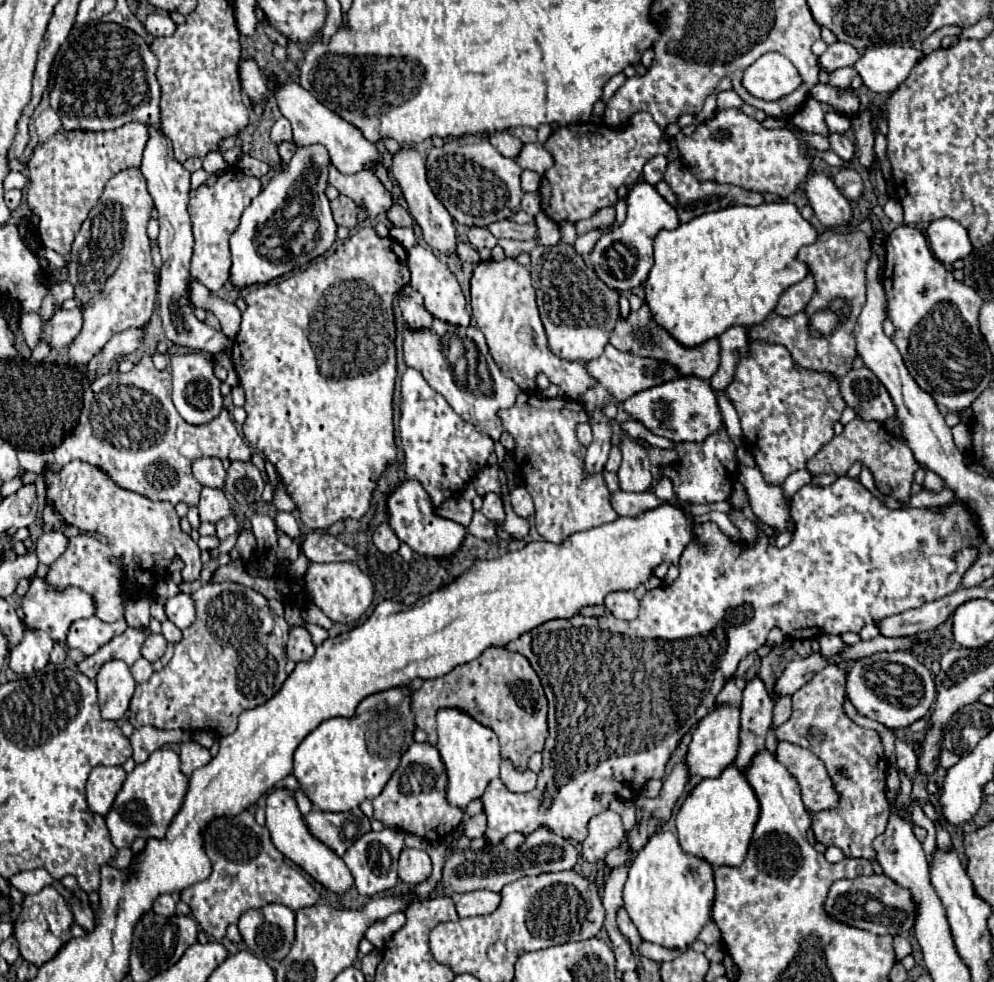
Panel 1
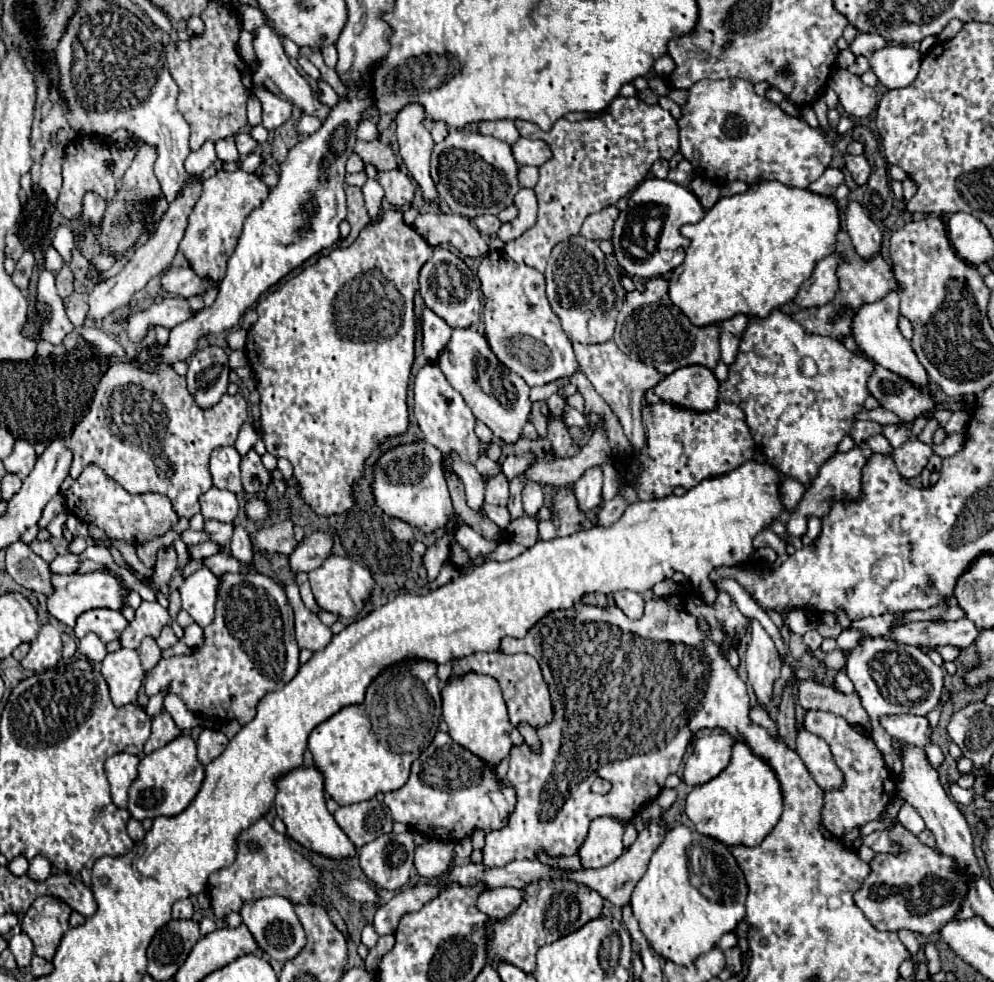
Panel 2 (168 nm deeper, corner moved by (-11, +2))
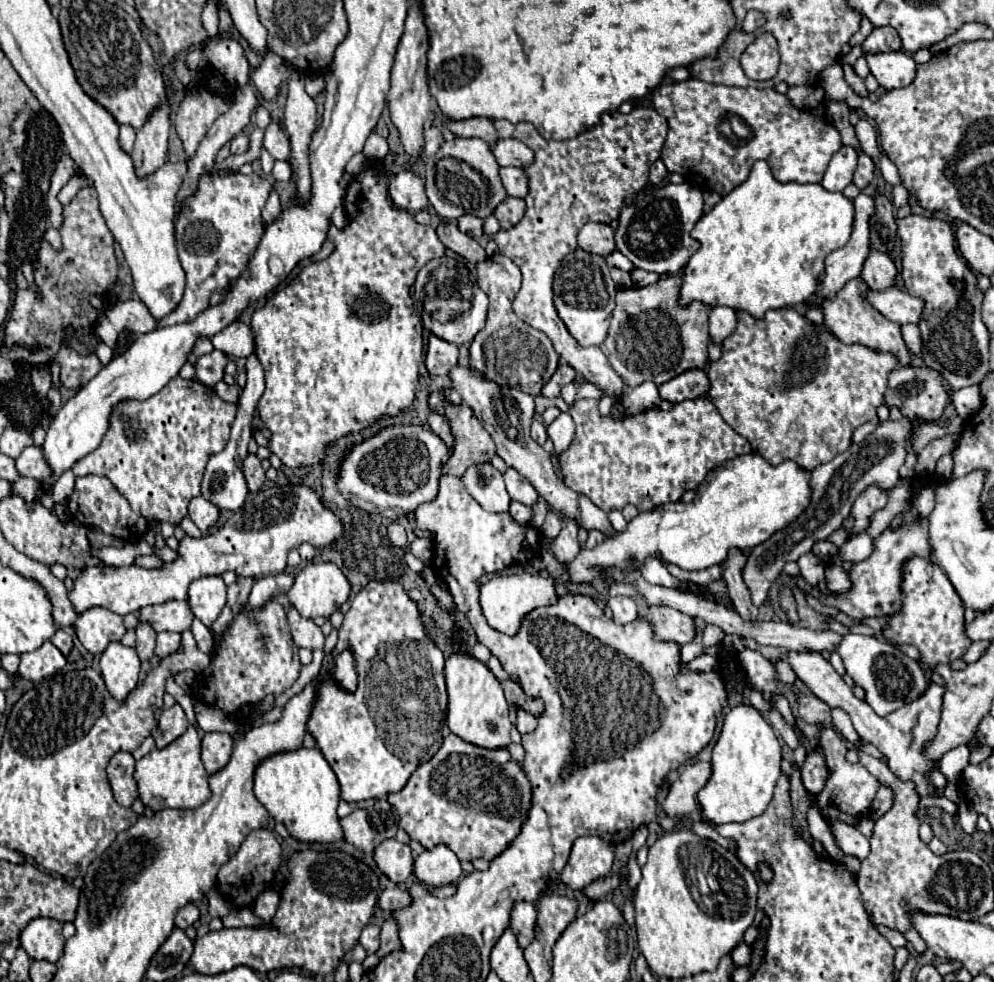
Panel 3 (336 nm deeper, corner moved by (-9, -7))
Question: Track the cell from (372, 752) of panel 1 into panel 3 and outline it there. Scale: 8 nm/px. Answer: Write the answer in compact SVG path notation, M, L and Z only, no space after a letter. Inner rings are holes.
M370 581L352 599L352 605L340 627L340 635L334 651L324 655L322 669L318 673L318 683L316 683L316 699L308 719L308 731L314 733L316 745L320 747L322 755L338 775L342 787L342 799L348 803L356 803L356 801L378 799L388 793L400 791L410 779L410 775L416 771L420 761L430 759L430 745L432 745L432 755L440 749L444 739L440 729L446 719L446 711L448 711L448 693L444 683L444 655L440 647L432 641L424 625L424 613L408 597L408 593L400 583ZM344 649L352 651L356 663L358 687L354 693L340 689L340 683L330 675L332 659Z

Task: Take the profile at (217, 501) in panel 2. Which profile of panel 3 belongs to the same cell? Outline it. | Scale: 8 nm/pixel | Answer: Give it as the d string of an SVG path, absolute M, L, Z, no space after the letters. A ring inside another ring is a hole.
M194 497L188 505L188 517L202 529L208 531L216 519L220 515L220 509L216 505L212 505L210 501L206 501L204 497Z

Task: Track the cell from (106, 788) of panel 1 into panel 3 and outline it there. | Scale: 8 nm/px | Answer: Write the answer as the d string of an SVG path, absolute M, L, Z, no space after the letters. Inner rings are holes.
M120 751L110 759L106 771L116 801L124 807L130 807L132 801L138 797L134 779L134 757L126 751Z

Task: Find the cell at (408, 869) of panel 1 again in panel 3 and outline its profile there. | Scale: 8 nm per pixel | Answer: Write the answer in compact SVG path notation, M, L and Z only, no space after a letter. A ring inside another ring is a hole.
M436 845L434 849L424 849L416 857L414 873L424 885L440 887L448 883L456 885L464 871L452 849L448 849L446 845Z

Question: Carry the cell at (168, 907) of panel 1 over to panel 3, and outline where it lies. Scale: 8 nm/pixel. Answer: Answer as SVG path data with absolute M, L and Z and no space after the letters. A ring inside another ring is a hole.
M188 903L188 905L184 905L184 907L176 913L176 927L186 929L186 927L190 927L194 921L198 921L198 917L200 917L198 907L196 907L194 903Z

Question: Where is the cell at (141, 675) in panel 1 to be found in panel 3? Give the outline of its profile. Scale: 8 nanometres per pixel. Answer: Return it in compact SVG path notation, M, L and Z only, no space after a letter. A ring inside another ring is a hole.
M142 621L138 627L136 627L136 651L140 655L142 661L150 659L154 655L154 645L156 645L156 631L152 629L152 625L148 625L146 621Z

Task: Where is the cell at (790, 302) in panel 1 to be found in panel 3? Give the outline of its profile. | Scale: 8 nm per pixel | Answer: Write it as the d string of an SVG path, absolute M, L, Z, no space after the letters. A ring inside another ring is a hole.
M860 193L854 199L854 207L856 207L856 217L854 217L852 237L844 247L832 251L826 257L826 277L822 281L818 299L812 301L816 305L820 305L826 297L834 297L846 281L858 277L864 265L864 257L868 257L870 253L870 217L876 211L874 197Z

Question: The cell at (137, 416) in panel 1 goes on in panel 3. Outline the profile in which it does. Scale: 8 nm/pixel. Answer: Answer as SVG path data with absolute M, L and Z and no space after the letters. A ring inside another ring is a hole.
M174 377L168 385L146 401L122 401L114 407L110 417L108 433L104 435L100 447L72 467L76 477L82 475L102 475L108 477L116 489L128 499L130 507L144 515L148 521L168 521L178 525L182 517L188 515L190 499L200 495L200 481L208 457L220 453L230 437L230 425L236 417L236 405L222 401L210 387L200 385L196 379Z

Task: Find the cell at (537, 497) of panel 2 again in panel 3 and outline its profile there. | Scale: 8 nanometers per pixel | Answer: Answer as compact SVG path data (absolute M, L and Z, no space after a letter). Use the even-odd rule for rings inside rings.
M508 467L506 473L504 473L504 481L506 481L506 489L508 489L510 499L520 501L520 503L524 503L528 507L532 507L536 503L536 499L538 499L536 489L516 469Z

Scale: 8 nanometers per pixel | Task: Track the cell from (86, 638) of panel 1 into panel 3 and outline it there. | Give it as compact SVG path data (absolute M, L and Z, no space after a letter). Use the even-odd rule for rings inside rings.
M86 609L76 621L76 637L92 655L100 655L110 641L120 641L124 633L122 617L108 609Z

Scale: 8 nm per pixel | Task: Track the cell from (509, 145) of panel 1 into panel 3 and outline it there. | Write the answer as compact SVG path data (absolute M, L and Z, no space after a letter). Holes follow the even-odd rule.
M442 117L444 127L458 135L458 137L480 137L484 139L488 145L494 145L498 141L496 129L492 125L492 119L486 117L470 117L468 121L452 121L448 117Z

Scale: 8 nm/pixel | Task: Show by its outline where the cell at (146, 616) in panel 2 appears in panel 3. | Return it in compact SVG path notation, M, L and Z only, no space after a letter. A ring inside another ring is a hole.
M166 601L162 605L150 605L140 609L140 621L152 623L154 631L174 631L182 633L184 629L190 629L194 613L188 605L188 601Z

